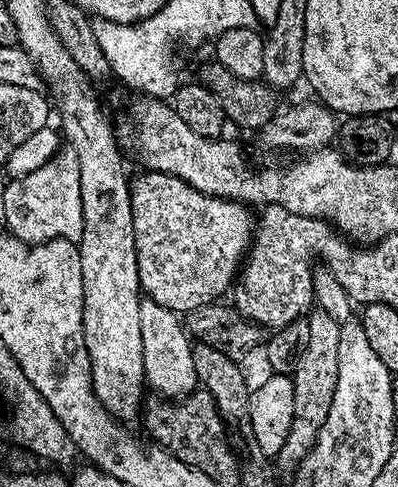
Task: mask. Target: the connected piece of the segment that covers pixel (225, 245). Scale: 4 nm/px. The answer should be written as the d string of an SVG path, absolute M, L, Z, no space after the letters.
M144 170L143 175L139 175L130 180L131 184L131 208L133 209L133 233L135 234L135 248L137 249L137 269L139 270L139 286L142 294L161 305L165 309L176 313L184 313L197 306L205 306L222 300L223 294L230 292L233 287L233 280L244 262L245 256L250 248L253 238L253 215L250 215L248 208L242 203L236 203L233 199L218 199L212 195L201 193L193 189L183 179L178 179L176 175L166 175L160 171Z

